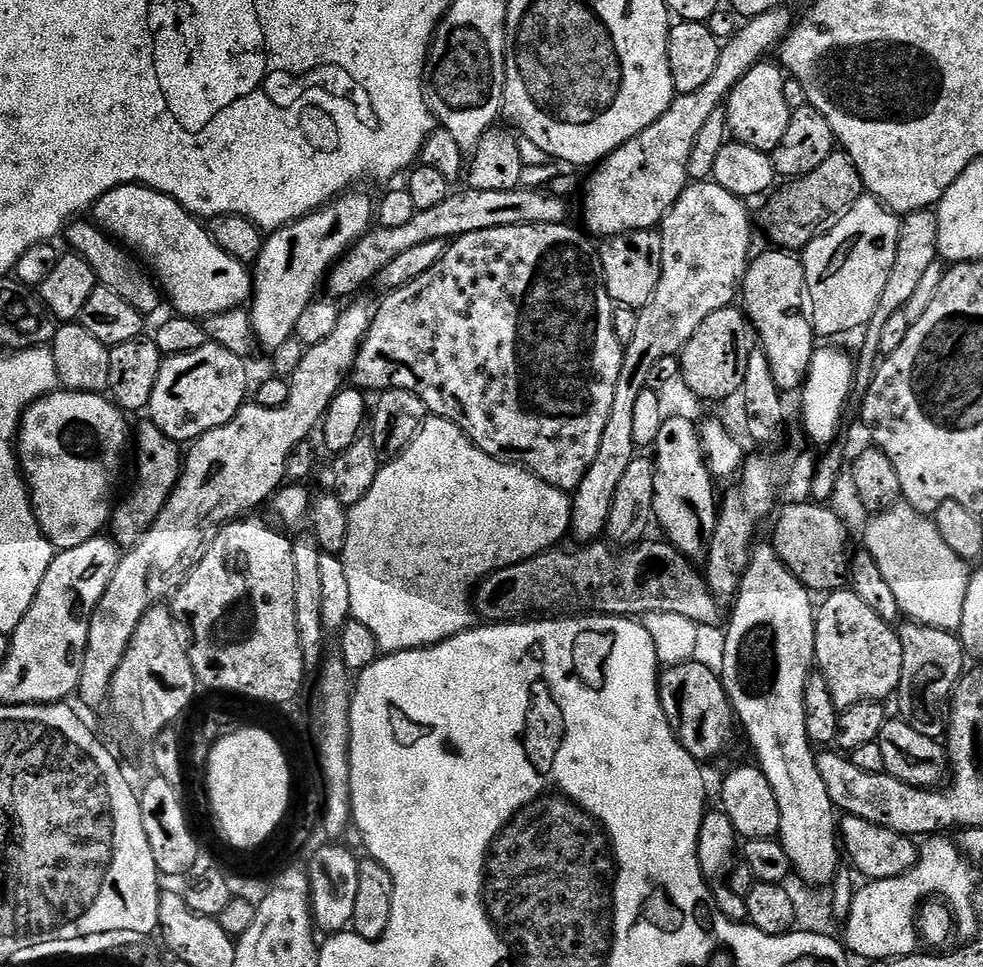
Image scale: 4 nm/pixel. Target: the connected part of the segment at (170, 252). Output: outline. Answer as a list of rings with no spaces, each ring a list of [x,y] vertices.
[[[123,184],[102,194],[90,216],[97,228],[147,265],[179,315],[207,318],[249,303],[253,273],[216,245],[207,227],[177,200],[143,184]]]

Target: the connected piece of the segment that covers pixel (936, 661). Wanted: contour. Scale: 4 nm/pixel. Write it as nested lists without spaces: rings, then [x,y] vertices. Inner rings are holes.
[[[904,622],[899,625],[898,631],[902,642],[902,678],[894,700],[900,703],[899,719],[914,726],[918,734],[926,734],[926,738],[943,741],[948,734],[952,696],[966,671],[964,646],[956,632],[925,624]]]

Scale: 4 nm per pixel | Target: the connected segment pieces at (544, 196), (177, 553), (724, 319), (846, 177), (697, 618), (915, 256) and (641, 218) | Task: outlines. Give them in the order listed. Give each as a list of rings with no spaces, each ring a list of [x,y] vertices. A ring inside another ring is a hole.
[[[465,187],[464,192],[453,191],[446,202],[438,202],[431,210],[416,212],[410,222],[393,228],[373,227],[356,244],[353,244],[335,264],[326,277],[327,295],[340,302],[343,296],[352,296],[359,288],[375,281],[394,258],[413,246],[423,246],[425,242],[443,240],[451,242],[460,236],[474,234],[478,230],[495,228],[531,228],[562,224],[569,219],[568,208],[559,196],[550,196],[540,188],[519,187],[510,190],[478,190]]]
[[[352,304],[345,307],[338,318],[338,326],[334,326],[334,334],[323,340],[321,344],[311,345],[308,352],[300,360],[296,373],[290,376],[290,398],[288,403],[278,408],[262,407],[254,402],[240,408],[239,414],[224,424],[202,435],[189,447],[182,466],[180,481],[172,492],[167,506],[160,512],[155,523],[143,533],[139,540],[122,557],[116,567],[106,592],[99,600],[94,614],[91,616],[90,634],[87,638],[87,650],[83,658],[82,674],[78,696],[88,704],[105,703],[108,691],[112,689],[112,679],[122,658],[129,648],[134,630],[138,622],[149,609],[171,599],[188,578],[196,564],[203,560],[212,544],[212,539],[224,524],[239,519],[241,516],[253,513],[260,504],[266,503],[283,485],[287,475],[290,454],[299,444],[309,439],[312,431],[321,427],[324,415],[328,412],[330,402],[340,389],[345,387],[344,380],[353,375],[356,366],[356,355],[360,344],[367,336],[372,317],[373,305]]]
[[[729,306],[722,310],[714,310],[698,330],[686,342],[684,351],[679,353],[679,375],[682,383],[693,392],[700,400],[724,401],[734,394],[735,391],[743,389],[746,378],[746,362],[750,345],[750,325],[748,317],[744,315],[739,307]]]
[[[837,150],[810,174],[787,181],[785,188],[777,187],[764,201],[764,209],[758,216],[758,228],[768,235],[769,245],[780,250],[803,250],[823,232],[834,227],[866,195],[862,174],[848,153]]]
[[[608,542],[575,546],[569,552],[544,550],[520,564],[498,569],[484,578],[474,592],[475,611],[479,615],[481,612],[485,616],[483,619],[488,622],[516,622],[531,617],[533,613],[568,614],[571,608],[584,608],[580,610],[588,614],[629,618],[643,618],[650,612],[673,612],[701,626],[718,623],[722,604],[708,588],[701,569],[668,542],[648,543],[641,543],[631,550],[617,550]]]
[[[932,210],[909,212],[901,219],[898,250],[894,254],[894,266],[890,270],[890,278],[886,278],[886,286],[882,290],[882,298],[878,298],[878,306],[866,326],[866,331],[863,333],[865,336],[864,345],[860,348],[860,360],[858,356],[854,364],[854,388],[857,393],[863,394],[867,392],[872,384],[872,377],[882,356],[880,353],[880,343],[882,342],[882,330],[885,329],[886,322],[894,314],[903,312],[907,303],[917,298],[922,288],[920,283],[927,278],[928,271],[935,264],[938,264],[939,229],[940,223],[935,211]]]
[[[787,7],[775,8],[761,16],[751,17],[745,23],[748,25],[728,45],[725,43],[721,47],[714,74],[701,89],[694,90],[693,93],[677,95],[673,99],[672,105],[666,110],[666,114],[662,114],[662,118],[658,118],[653,124],[646,126],[646,130],[642,130],[634,138],[630,138],[622,146],[618,146],[618,150],[614,150],[609,156],[604,157],[599,167],[593,171],[597,172],[589,180],[586,180],[582,188],[585,224],[583,227],[593,237],[607,238],[621,236],[624,232],[652,230],[663,221],[690,183],[688,178],[690,150],[694,150],[694,142],[698,138],[698,133],[702,131],[702,126],[706,126],[706,118],[710,118],[710,114],[714,114],[714,110],[721,108],[727,101],[729,94],[732,93],[732,88],[742,78],[742,74],[746,74],[746,70],[750,70],[755,64],[761,63],[767,57],[764,55],[772,47],[773,51],[792,31],[794,16],[791,16],[788,11]]]

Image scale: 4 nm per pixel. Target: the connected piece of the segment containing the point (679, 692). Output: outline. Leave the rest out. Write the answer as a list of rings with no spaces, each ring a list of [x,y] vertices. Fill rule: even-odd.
[[[673,664],[659,673],[660,705],[672,728],[675,743],[685,748],[693,761],[712,760],[724,752],[732,740],[734,713],[724,689],[724,681],[704,664]]]

